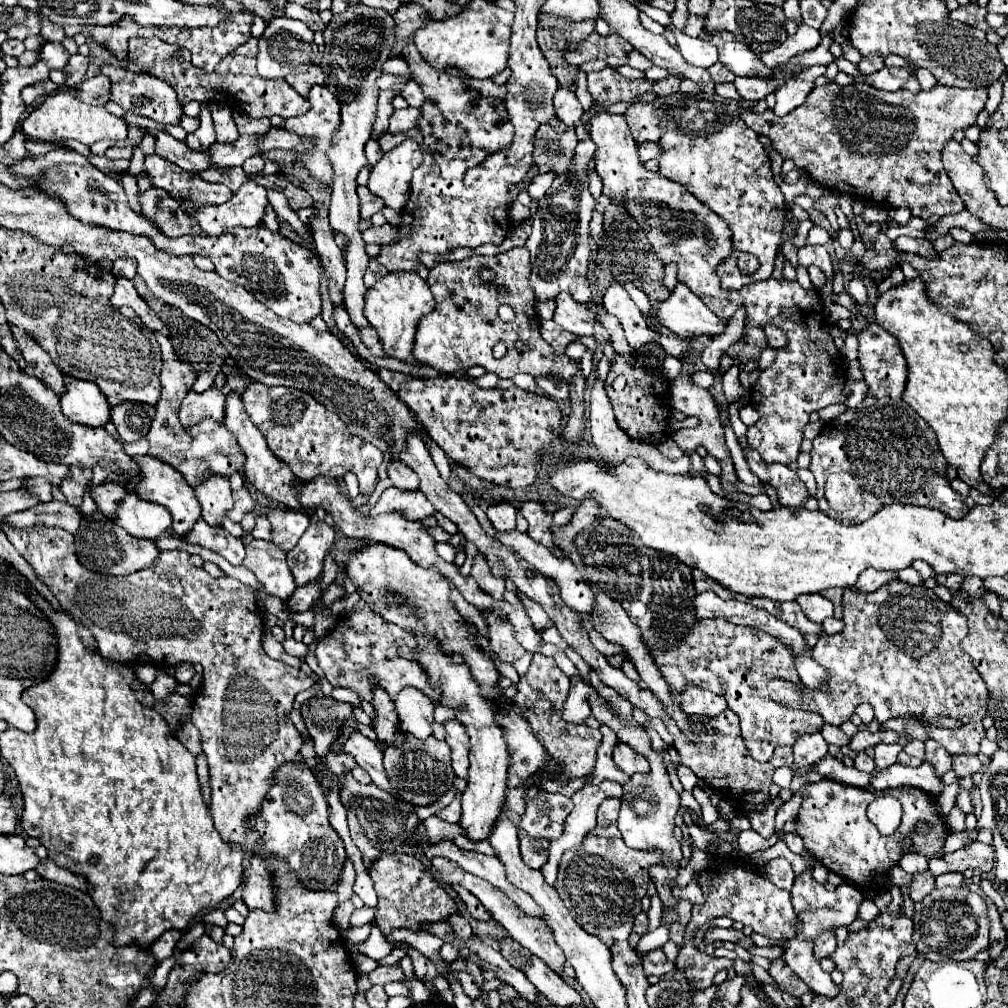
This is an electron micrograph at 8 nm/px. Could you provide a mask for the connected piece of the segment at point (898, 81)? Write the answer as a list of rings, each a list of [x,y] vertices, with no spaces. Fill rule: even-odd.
[[[883,68],[877,74],[867,76],[865,80],[855,78],[855,82],[867,82],[867,84],[871,84],[875,88],[881,88],[881,90],[887,90],[887,92],[895,92],[895,90],[905,88],[909,76],[911,76],[911,72],[907,68]]]

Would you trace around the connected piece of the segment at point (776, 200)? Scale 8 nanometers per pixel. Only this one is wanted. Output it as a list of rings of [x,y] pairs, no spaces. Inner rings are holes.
[[[733,118],[733,122],[711,136],[669,131],[659,140],[659,146],[659,174],[685,186],[687,192],[721,216],[733,234],[731,256],[717,266],[721,286],[727,290],[741,290],[753,280],[769,280],[783,244],[785,198],[773,180],[771,162],[757,132],[749,130],[741,118]],[[743,252],[759,260],[755,274],[745,276],[737,268],[739,254]]]

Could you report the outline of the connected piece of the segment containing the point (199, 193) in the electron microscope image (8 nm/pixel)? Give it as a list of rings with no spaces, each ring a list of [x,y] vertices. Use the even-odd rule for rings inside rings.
[[[157,154],[145,156],[143,174],[153,178],[155,188],[167,190],[173,198],[189,198],[191,202],[209,202],[209,204],[223,204],[227,202],[233,192],[223,184],[211,184],[201,180],[197,174],[185,172],[179,166],[173,166],[165,158]]]

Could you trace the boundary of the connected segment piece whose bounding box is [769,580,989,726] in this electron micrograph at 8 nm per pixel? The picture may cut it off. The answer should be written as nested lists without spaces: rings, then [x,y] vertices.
[[[903,580],[887,582],[875,592],[845,588],[843,610],[843,632],[835,636],[821,636],[817,646],[813,648],[813,656],[819,662],[825,662],[825,666],[829,666],[829,686],[825,686],[825,690],[817,690],[817,694],[809,694],[805,686],[797,688],[789,682],[771,680],[769,696],[775,702],[813,710],[833,726],[839,726],[841,722],[851,718],[851,714],[861,702],[869,702],[873,706],[875,718],[881,724],[905,714],[921,716],[925,720],[955,718],[963,724],[981,722],[985,718],[989,690],[977,674],[969,654],[961,650],[961,640],[967,634],[967,620],[965,616],[957,614],[957,610],[953,610],[947,602],[939,600],[933,590],[925,586],[911,586]]]

